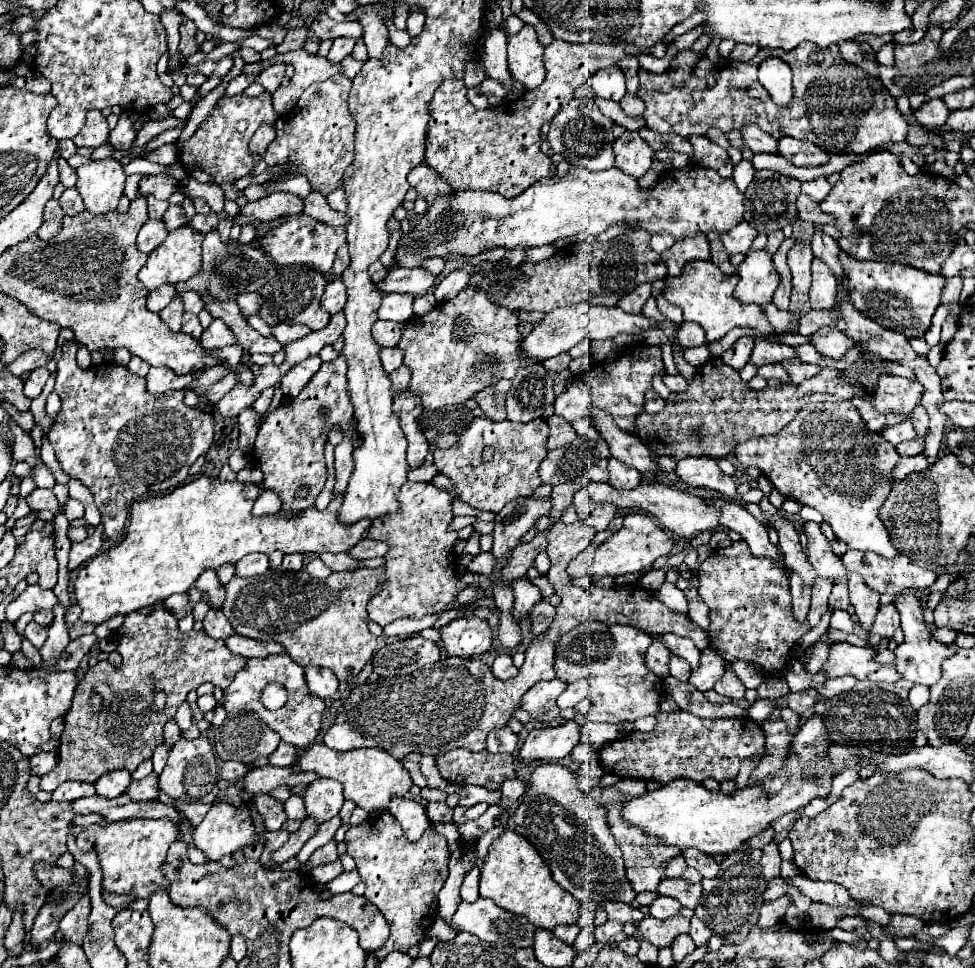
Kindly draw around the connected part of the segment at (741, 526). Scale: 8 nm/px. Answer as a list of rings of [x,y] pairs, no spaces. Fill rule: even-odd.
[[[719,498],[713,502],[721,510],[721,526],[727,530],[739,532],[755,556],[765,556],[765,558],[773,558],[773,560],[781,556],[779,546],[769,542],[767,530],[743,506],[739,506],[735,502],[719,500]]]

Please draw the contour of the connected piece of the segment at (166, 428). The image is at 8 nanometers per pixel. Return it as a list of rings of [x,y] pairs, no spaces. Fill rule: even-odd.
[[[77,342],[63,344],[63,356],[57,362],[57,380],[55,392],[63,402],[61,412],[55,418],[55,424],[49,432],[49,442],[53,444],[55,458],[61,464],[61,470],[67,476],[77,478],[87,486],[95,498],[95,504],[101,512],[103,530],[109,540],[119,540],[123,536],[129,510],[137,500],[145,500],[155,494],[165,494],[175,490],[185,478],[191,464],[203,456],[213,444],[213,414],[193,410],[185,406],[185,394],[181,390],[165,394],[149,394],[145,390],[145,378],[135,376],[127,368],[115,364],[101,364],[89,370],[83,370],[75,362]]]

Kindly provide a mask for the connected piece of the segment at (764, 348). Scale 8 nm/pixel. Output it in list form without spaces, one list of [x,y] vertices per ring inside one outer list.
[[[757,336],[755,338],[755,348],[753,348],[753,354],[751,354],[751,362],[755,366],[783,362],[789,356],[793,356],[793,352],[789,352],[787,344],[777,342],[777,340],[769,340],[765,336]]]

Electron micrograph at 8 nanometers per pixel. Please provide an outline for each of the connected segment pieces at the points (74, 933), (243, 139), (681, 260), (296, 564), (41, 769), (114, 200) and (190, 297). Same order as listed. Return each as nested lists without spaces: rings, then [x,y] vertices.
[[[83,894],[83,898],[75,904],[75,908],[69,910],[69,912],[61,918],[61,922],[59,922],[59,930],[63,930],[65,940],[81,946],[81,942],[83,942],[83,938],[85,938],[85,934],[87,934],[89,910],[91,910],[89,894]]]
[[[263,92],[261,96],[249,98],[245,94],[239,96],[223,96],[211,110],[205,122],[199,124],[195,134],[183,142],[179,160],[187,174],[197,182],[215,182],[225,190],[227,200],[237,200],[243,196],[241,190],[235,190],[235,182],[253,170],[253,156],[249,152],[249,140],[255,130],[263,124],[273,124],[277,118],[271,94]]]
[[[695,234],[693,238],[683,238],[681,242],[675,242],[669,250],[661,253],[669,276],[679,276],[682,273],[685,262],[693,260],[709,260],[711,248],[705,234]]]
[[[285,554],[283,556],[283,570],[301,570],[303,568],[303,554]]]
[[[39,752],[33,754],[33,758],[29,758],[29,770],[35,776],[43,776],[47,772],[51,772],[57,766],[59,754],[57,752]]]
[[[117,160],[87,162],[77,168],[77,174],[77,188],[89,212],[105,214],[117,208],[125,190],[125,170]]]
[[[187,290],[187,292],[183,292],[181,294],[181,298],[183,298],[183,304],[185,304],[185,312],[191,312],[191,314],[199,314],[201,310],[203,310],[203,298],[201,298],[201,294],[199,292],[195,292],[195,290]]]

